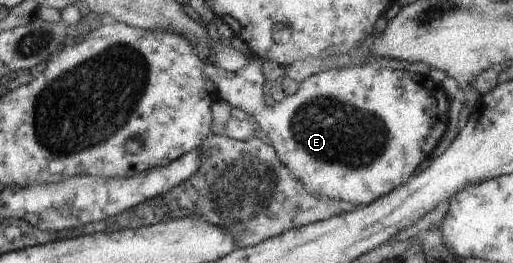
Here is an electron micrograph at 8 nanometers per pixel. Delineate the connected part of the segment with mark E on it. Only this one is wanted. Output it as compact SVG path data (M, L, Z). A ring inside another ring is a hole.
M251 62L249 66L245 66L239 72L229 72L212 64L203 66L203 74L213 82L218 98L225 100L232 107L244 110L249 114L250 120L255 123L255 126L266 132L279 160L289 169L292 177L296 178L297 182L300 182L302 185L306 184L309 188L319 193L320 196L327 196L332 202L349 202L354 207L369 206L369 204L373 204L378 198L383 198L386 194L393 192L398 186L403 186L403 184L409 182L415 170L421 166L421 162L430 158L431 153L439 146L441 138L447 132L447 124L449 124L449 102L451 98L445 93L440 81L437 81L434 75L426 77L419 73L409 74L409 72L405 71L391 70L377 66L372 67L371 65L357 65L340 69L332 68L307 77L300 82L299 90L295 94L285 96L279 102L275 101L270 107L263 100L267 87L262 72L262 66L255 64L255 62Z

